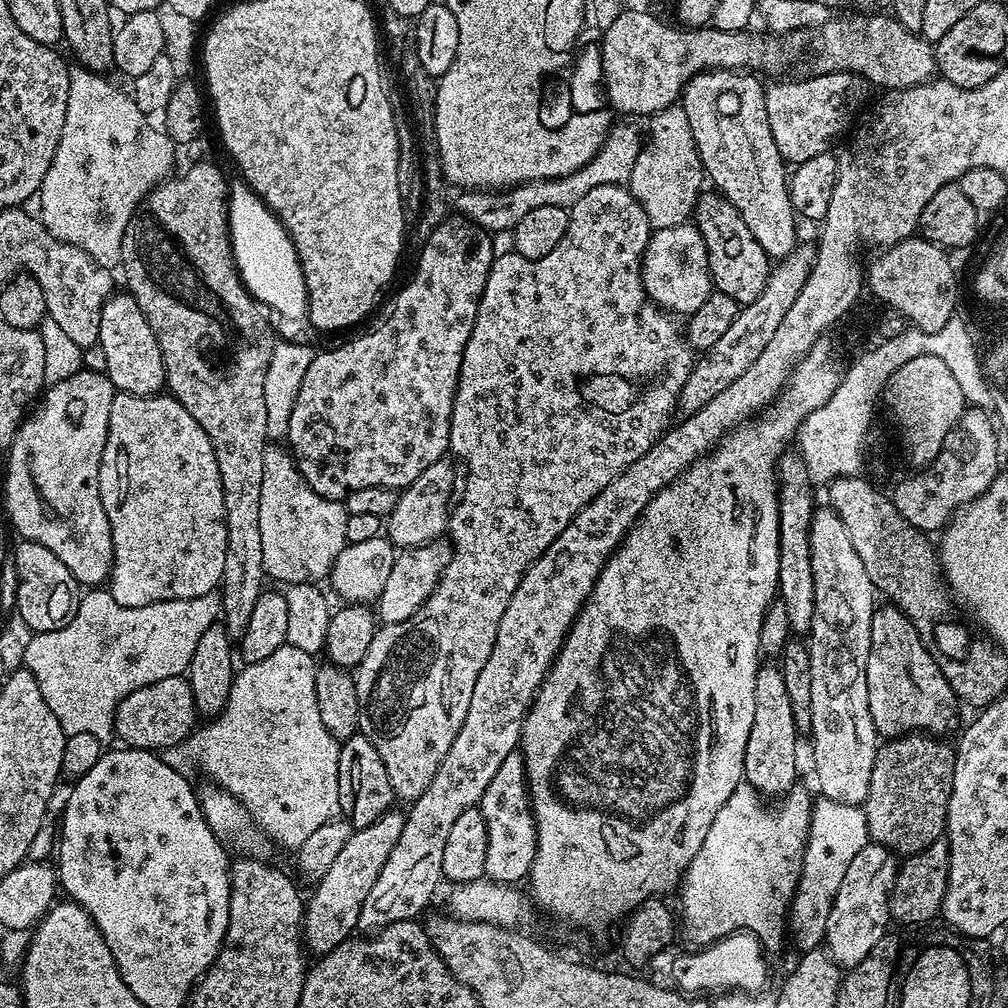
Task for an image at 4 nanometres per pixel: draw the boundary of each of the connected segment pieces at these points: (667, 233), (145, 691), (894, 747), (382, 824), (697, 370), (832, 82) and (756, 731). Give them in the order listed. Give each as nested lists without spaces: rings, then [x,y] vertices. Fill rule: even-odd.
[[[685,222],[679,224],[678,226],[674,226],[673,228],[655,229],[655,231],[653,231],[648,237],[648,247],[644,249],[644,254],[640,261],[640,277],[644,283],[644,289],[646,290],[646,294],[648,295],[649,300],[651,300],[652,303],[656,305],[656,307],[663,308],[664,311],[669,314],[681,314],[680,312],[684,312],[683,314],[691,314],[696,312],[698,310],[698,306],[702,306],[702,302],[706,302],[706,298],[712,295],[714,287],[712,284],[711,274],[708,272],[707,248],[703,243],[702,234],[699,232],[695,223]]]
[[[183,675],[162,678],[161,681],[154,682],[152,685],[134,690],[133,693],[120,701],[115,713],[115,735],[117,737],[120,735],[124,739],[121,741],[125,745],[149,750],[163,750],[175,744],[180,744],[186,737],[192,735],[198,724],[198,721],[196,721],[196,718],[198,719],[196,703],[187,679]]]
[[[909,734],[885,739],[877,747],[874,770],[870,772],[870,790],[862,805],[871,843],[880,844],[893,854],[907,858],[926,850],[945,835],[950,792],[954,790],[956,750],[951,743],[948,745],[944,740],[947,739],[937,738],[932,734]]]
[[[390,810],[378,822],[355,829],[339,851],[338,858],[330,865],[324,877],[315,881],[312,897],[307,897],[304,905],[304,923],[302,940],[315,954],[332,952],[343,940],[357,931],[362,906],[370,894],[374,882],[378,882],[378,874],[382,874],[382,866],[386,866],[386,858],[390,858],[390,850],[398,843],[402,835],[405,813]]]
[[[801,243],[779,261],[771,269],[765,288],[758,294],[757,300],[741,307],[734,322],[722,333],[722,338],[718,338],[714,346],[706,349],[705,356],[708,357],[705,360],[697,359],[693,363],[692,373],[690,378],[686,378],[686,386],[682,386],[678,401],[679,411],[681,408],[684,416],[692,416],[698,410],[702,410],[702,406],[706,406],[710,398],[722,394],[726,386],[738,382],[738,378],[742,378],[742,374],[746,374],[746,370],[750,370],[754,362],[758,362],[762,350],[766,350],[770,338],[774,338],[774,330],[778,330],[778,322],[786,318],[786,310],[794,306],[794,298],[798,298],[802,286],[806,286],[806,278],[812,269],[813,259],[813,245]]]
[[[826,72],[812,78],[767,85],[767,121],[778,152],[785,163],[798,165],[817,154],[829,152],[832,144],[855,123],[858,106],[864,98],[865,81],[853,72]]]
[[[772,662],[761,663],[756,675],[754,692],[754,726],[750,728],[750,742],[746,742],[744,780],[752,788],[768,796],[788,794],[796,784],[796,723],[786,694],[783,671]],[[796,784],[796,785],[795,785]],[[780,792],[780,793],[779,793]]]

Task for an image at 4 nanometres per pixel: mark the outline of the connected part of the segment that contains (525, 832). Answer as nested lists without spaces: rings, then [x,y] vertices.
[[[513,754],[498,766],[486,794],[479,805],[486,829],[484,849],[484,874],[497,884],[516,886],[527,877],[536,853],[536,820],[532,817],[532,802],[528,795],[528,777],[524,774],[524,762]]]

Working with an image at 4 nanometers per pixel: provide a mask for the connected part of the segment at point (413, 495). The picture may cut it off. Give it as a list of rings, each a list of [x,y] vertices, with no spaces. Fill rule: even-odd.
[[[447,459],[434,462],[434,466],[427,468],[415,482],[399,493],[394,510],[386,518],[386,535],[397,549],[407,550],[433,543],[441,537],[440,531],[445,531],[450,516],[448,499],[452,496],[452,483],[456,480],[448,463]]]

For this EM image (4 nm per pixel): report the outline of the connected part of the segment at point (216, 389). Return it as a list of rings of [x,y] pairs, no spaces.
[[[192,164],[181,176],[175,176],[156,185],[146,203],[137,211],[124,232],[119,263],[124,264],[127,291],[138,302],[146,322],[150,322],[154,338],[158,338],[166,370],[164,382],[167,391],[187,410],[190,418],[206,430],[218,458],[226,522],[226,566],[222,570],[218,591],[224,628],[229,636],[239,638],[246,626],[250,626],[250,614],[254,612],[254,606],[258,606],[266,581],[262,562],[262,530],[258,530],[258,506],[262,503],[262,454],[265,444],[269,443],[264,383],[266,366],[270,366],[270,354],[278,340],[270,320],[264,317],[265,309],[248,292],[236,269],[228,228],[229,181],[224,180],[223,174],[212,164]]]

